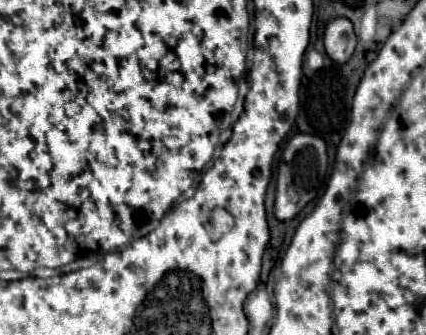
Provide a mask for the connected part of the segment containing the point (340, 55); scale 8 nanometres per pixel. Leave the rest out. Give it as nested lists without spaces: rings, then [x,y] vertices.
[[[335,18],[325,28],[325,52],[333,62],[347,62],[357,46],[357,36],[353,32],[353,24],[349,18]]]

